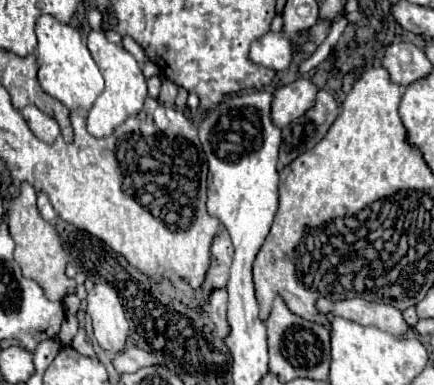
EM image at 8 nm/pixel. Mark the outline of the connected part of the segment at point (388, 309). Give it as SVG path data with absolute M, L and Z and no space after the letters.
M321 298L317 302L317 308L323 314L331 312L333 316L341 316L363 326L377 326L393 334L395 338L403 338L405 332L409 330L409 324L405 322L401 310L389 304L375 304L375 302L367 302L361 298L343 300L343 302L331 302L331 300Z

